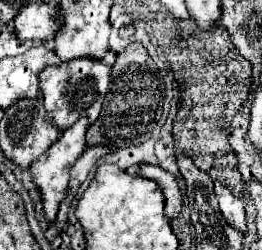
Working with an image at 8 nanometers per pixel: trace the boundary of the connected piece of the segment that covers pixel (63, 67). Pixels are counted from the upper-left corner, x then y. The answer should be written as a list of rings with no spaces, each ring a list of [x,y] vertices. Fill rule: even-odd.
[[[74,59],[74,61],[66,61],[60,65],[42,69],[40,89],[42,89],[48,117],[54,119],[56,127],[66,129],[74,125],[80,117],[88,117],[90,123],[98,119],[102,101],[110,85],[110,69],[112,65],[108,65],[106,61],[90,61],[90,59]]]

